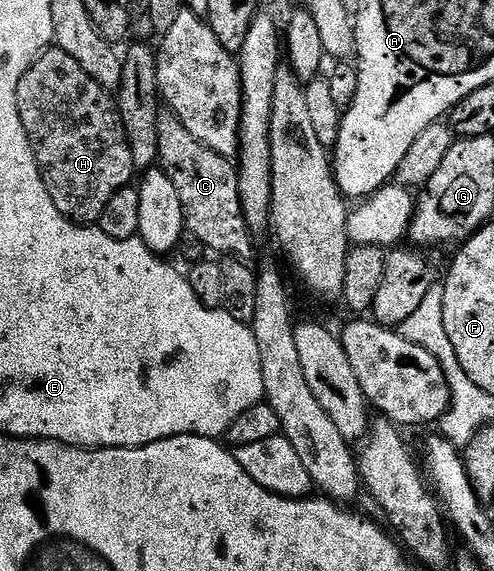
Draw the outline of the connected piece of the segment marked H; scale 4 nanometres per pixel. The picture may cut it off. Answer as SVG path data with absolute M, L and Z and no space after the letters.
M50 47L20 79L16 108L18 121L30 140L30 150L38 164L38 176L42 178L54 206L67 221L79 227L93 226L98 220L101 222L110 202L136 176L130 140L126 138L126 126L116 108L115 98L82 70L79 61L62 49Z

